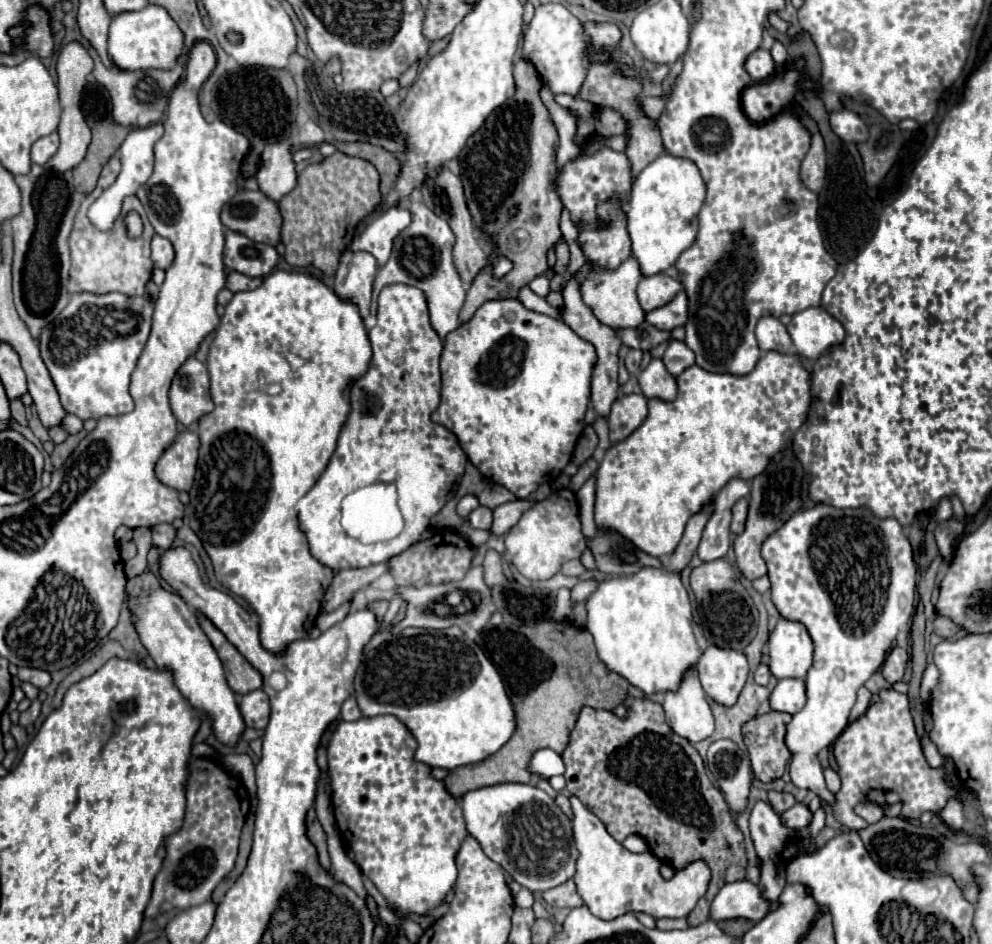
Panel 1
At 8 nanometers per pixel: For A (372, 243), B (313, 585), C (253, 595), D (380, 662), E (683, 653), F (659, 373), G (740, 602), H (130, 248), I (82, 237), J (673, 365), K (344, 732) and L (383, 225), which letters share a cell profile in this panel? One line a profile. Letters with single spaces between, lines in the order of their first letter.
A L
B C
D
E
F
G
H I
J
K

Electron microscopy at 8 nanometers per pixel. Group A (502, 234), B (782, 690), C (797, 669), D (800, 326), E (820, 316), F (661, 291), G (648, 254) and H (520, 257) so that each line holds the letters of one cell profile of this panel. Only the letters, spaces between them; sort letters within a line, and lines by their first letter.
A H
B
C
D E
F
G

